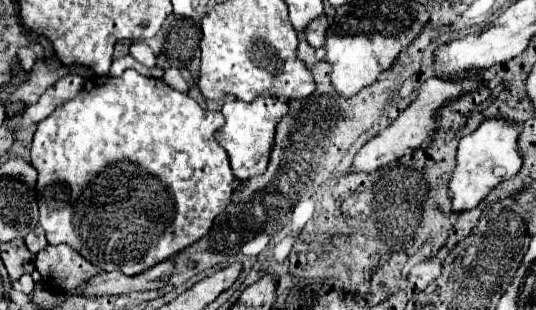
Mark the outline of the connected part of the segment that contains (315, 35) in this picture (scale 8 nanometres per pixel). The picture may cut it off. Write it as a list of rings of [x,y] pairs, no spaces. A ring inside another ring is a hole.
[[[318,16],[316,20],[312,20],[306,26],[304,38],[308,40],[308,44],[312,48],[320,48],[324,44],[324,36],[326,36],[326,28],[328,28],[328,18],[326,16]]]

